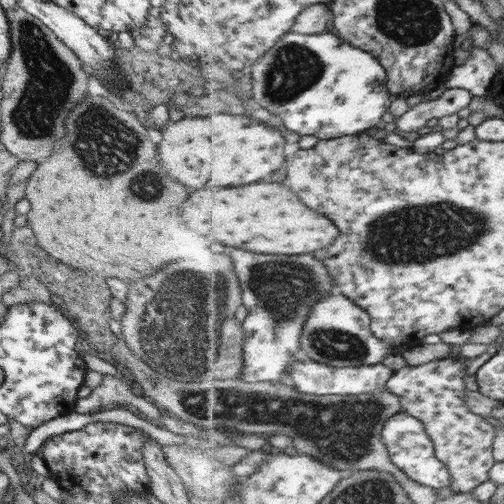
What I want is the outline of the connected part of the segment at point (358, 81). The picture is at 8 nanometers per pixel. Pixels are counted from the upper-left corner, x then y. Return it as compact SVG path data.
M289 33L272 51L268 52L252 67L248 78L254 78L252 85L256 104L282 116L288 131L295 131L300 136L318 135L321 139L332 140L348 135L361 134L382 122L395 96L391 94L389 74L374 55L366 50L347 44L335 33L306 35Z

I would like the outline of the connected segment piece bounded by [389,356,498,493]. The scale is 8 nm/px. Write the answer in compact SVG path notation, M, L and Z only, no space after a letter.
M461 356L438 359L414 367L406 366L389 382L389 390L402 396L405 411L426 423L428 433L436 443L436 454L450 465L455 493L472 493L480 484L491 480L492 469L497 463L494 448L497 427L466 403L470 394L466 386L468 365L468 360Z

